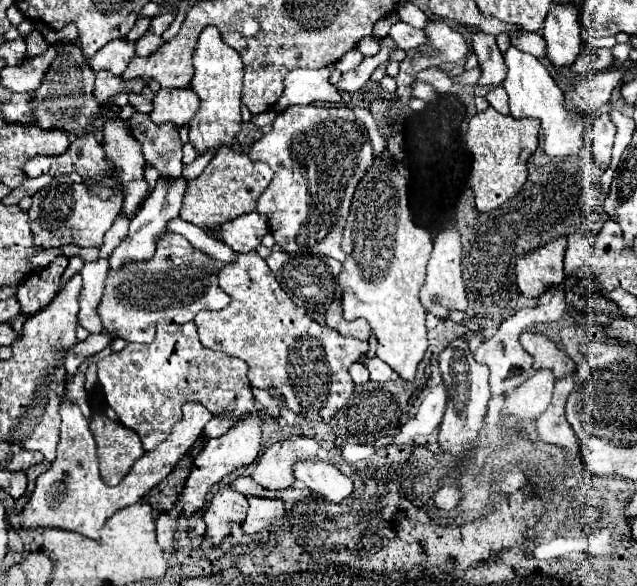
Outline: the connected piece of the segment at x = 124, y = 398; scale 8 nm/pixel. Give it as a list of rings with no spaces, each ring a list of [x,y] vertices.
[[[194,322],[168,324],[156,332],[154,342],[128,344],[124,350],[98,360],[98,382],[120,422],[140,436],[146,450],[152,450],[168,436],[168,430],[180,420],[180,406],[188,398],[204,402],[214,414],[232,412],[232,422],[244,412],[258,412],[250,392],[248,364],[204,348]]]

